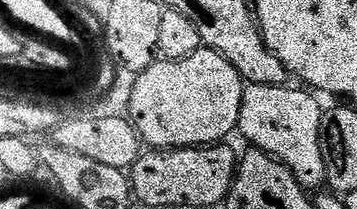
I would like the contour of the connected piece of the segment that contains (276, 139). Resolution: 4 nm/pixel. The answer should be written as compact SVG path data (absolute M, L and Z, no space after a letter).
M246 85L243 92L243 104L239 112L239 134L249 141L250 147L270 154L281 162L297 178L297 182L306 188L322 185L325 182L325 165L321 147L320 106L308 89L292 90L292 85L251 86Z

